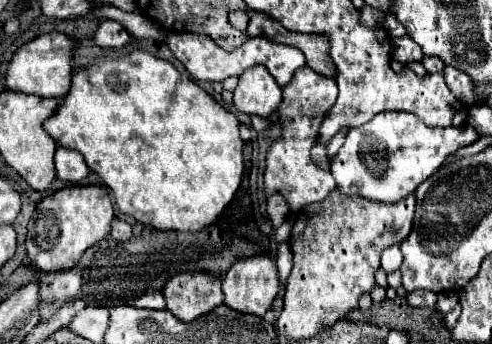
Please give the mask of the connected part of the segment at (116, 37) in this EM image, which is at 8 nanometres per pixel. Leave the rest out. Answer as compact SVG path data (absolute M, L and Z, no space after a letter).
M104 20L104 22L100 22L100 26L94 34L94 42L102 48L122 48L124 44L130 42L130 34L124 30L122 24Z

